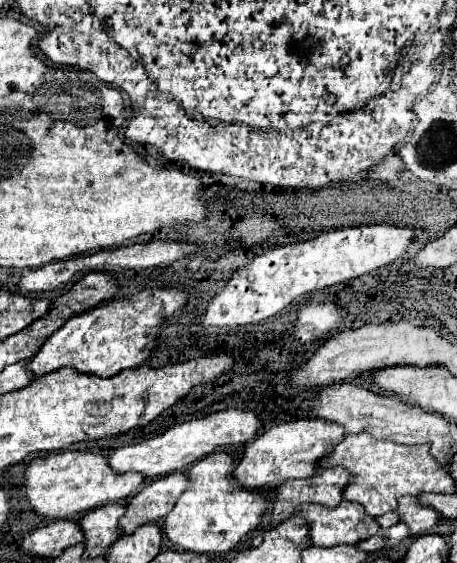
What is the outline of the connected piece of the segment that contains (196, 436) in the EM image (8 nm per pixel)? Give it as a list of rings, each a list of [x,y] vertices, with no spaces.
[[[228,408],[228,410],[222,410],[222,412],[214,412],[210,416],[198,418],[198,420],[188,420],[188,422],[176,424],[176,426],[168,428],[164,434],[158,434],[150,440],[130,444],[130,446],[122,446],[108,456],[108,464],[118,474],[140,472],[146,478],[166,476],[166,474],[184,470],[186,466],[190,466],[196,460],[212,454],[220,446],[230,446],[230,444],[236,444],[236,442],[248,442],[250,438],[256,436],[256,430],[258,430],[258,418],[252,412]]]

